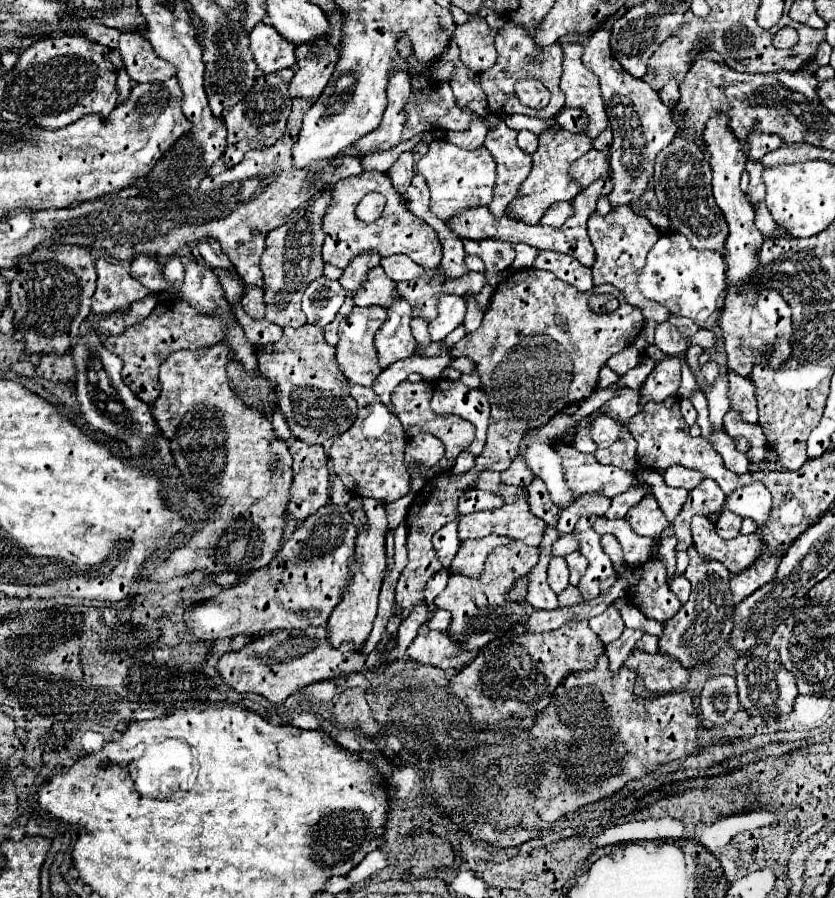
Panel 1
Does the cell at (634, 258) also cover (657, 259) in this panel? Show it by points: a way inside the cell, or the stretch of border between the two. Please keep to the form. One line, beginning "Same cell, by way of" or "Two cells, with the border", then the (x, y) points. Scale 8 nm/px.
Two cells, with the border (662, 232), (659, 240), (649, 251), (643, 270), (636, 278), (636, 286), (639, 288), (639, 291), (647, 299), (651, 299)

